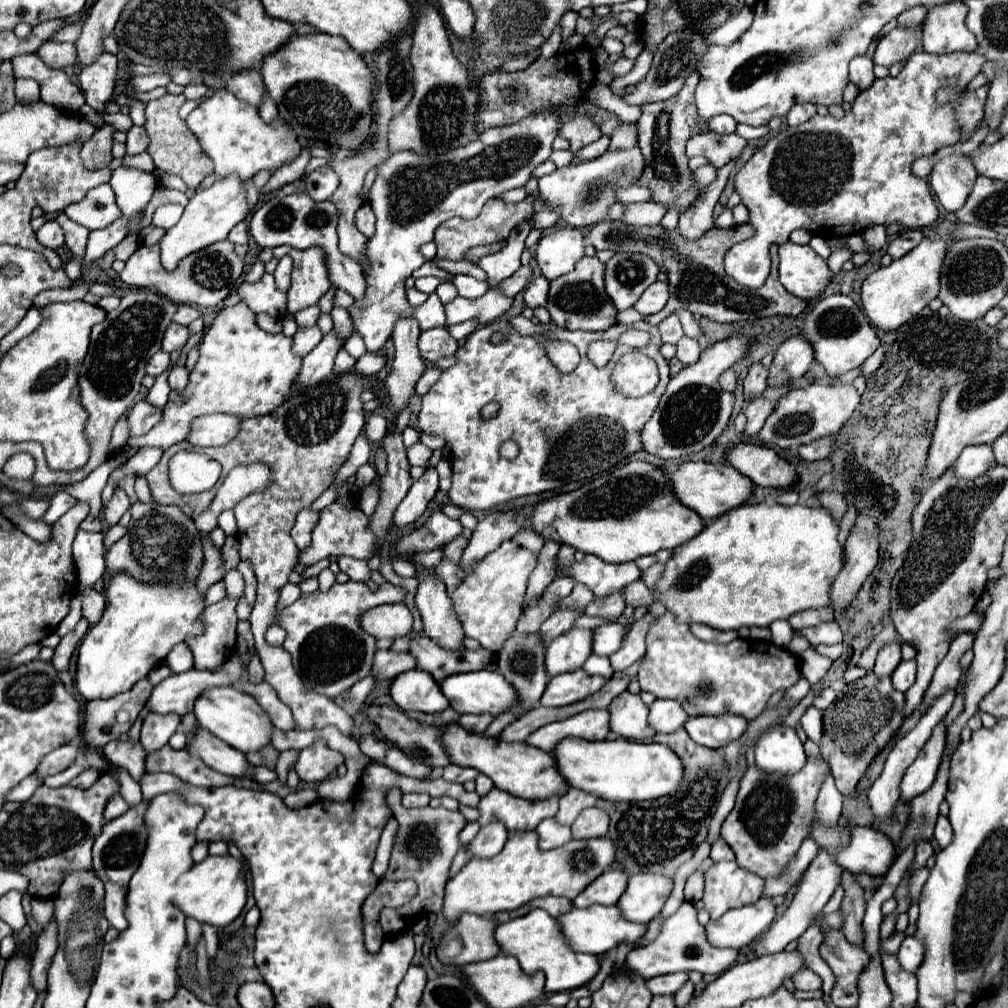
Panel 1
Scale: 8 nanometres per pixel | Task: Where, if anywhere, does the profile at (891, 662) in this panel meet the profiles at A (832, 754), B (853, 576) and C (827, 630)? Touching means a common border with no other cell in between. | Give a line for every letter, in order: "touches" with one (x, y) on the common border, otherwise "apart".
A: touches (879, 675)
B: apart
C: apart

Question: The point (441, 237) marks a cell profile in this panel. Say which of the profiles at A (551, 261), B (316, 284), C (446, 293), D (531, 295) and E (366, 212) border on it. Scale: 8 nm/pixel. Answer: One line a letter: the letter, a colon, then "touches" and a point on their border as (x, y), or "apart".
A: apart
B: apart
C: apart
D: apart
E: apart

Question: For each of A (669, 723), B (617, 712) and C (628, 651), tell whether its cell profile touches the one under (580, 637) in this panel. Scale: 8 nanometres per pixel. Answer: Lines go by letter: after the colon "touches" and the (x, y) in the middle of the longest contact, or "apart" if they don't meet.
A: apart
B: apart
C: apart

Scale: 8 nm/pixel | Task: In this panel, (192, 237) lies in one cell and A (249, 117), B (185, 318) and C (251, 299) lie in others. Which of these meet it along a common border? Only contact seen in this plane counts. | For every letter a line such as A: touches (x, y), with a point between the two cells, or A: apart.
A: touches (231, 174)
B: apart
C: apart

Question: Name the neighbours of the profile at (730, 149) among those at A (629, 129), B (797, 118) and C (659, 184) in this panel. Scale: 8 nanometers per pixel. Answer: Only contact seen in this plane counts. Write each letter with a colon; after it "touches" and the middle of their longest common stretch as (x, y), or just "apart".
A: apart
B: apart
C: touches (690, 138)

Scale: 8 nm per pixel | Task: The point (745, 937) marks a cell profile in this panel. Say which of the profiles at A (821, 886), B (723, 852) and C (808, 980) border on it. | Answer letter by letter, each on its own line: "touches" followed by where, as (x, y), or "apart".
A: touches (766, 931)
B: apart
C: apart

